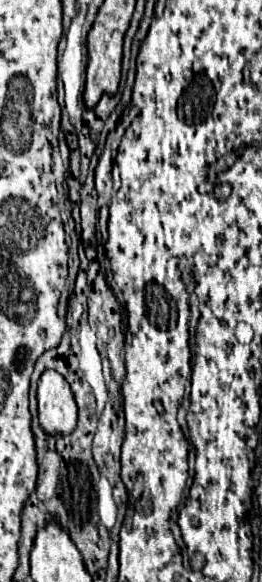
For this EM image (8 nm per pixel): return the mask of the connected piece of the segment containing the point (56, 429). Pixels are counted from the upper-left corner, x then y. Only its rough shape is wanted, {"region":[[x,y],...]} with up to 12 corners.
{"region":[[56,370],[38,382],[40,426],[51,436],[76,428],[70,384]]}

